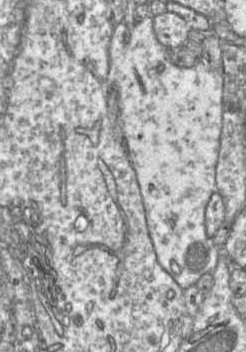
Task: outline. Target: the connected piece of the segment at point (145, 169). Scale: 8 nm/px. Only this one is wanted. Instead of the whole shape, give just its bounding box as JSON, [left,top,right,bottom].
[109,17,224,290]

